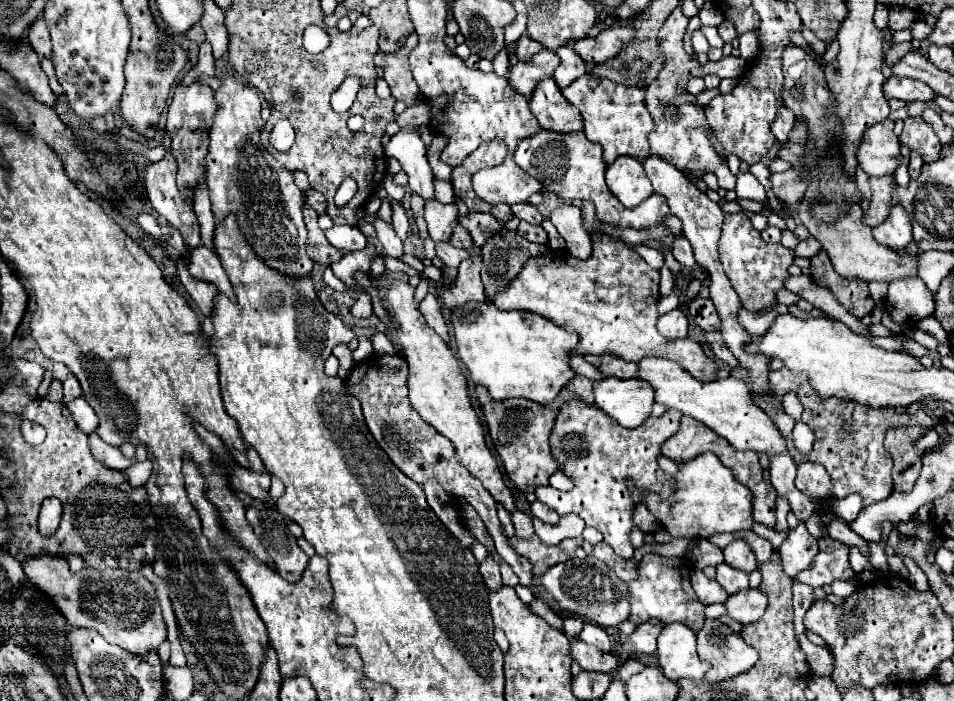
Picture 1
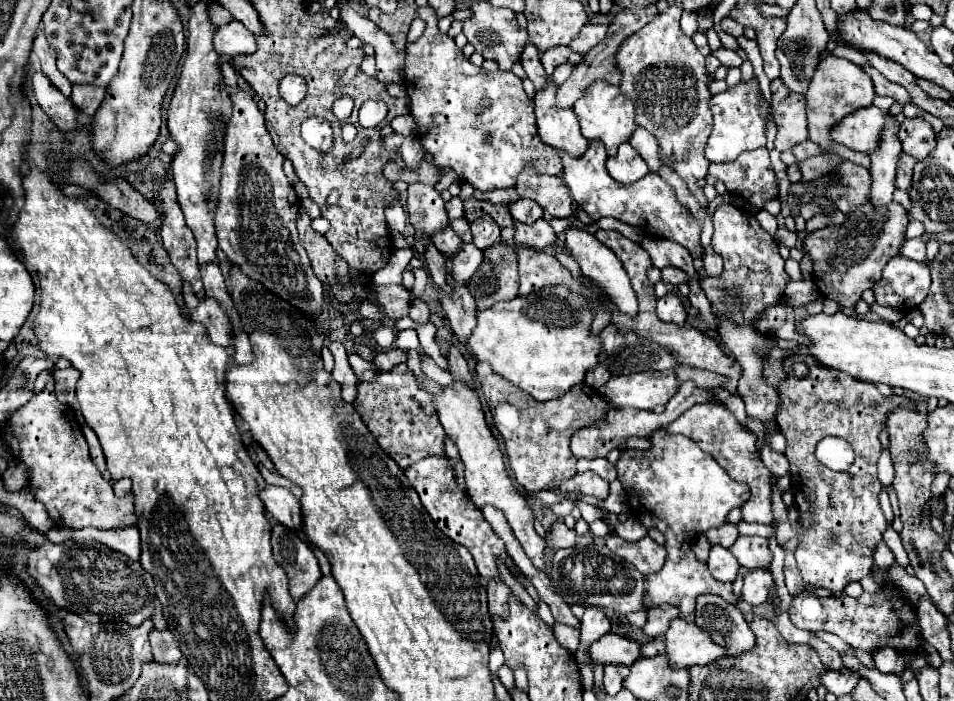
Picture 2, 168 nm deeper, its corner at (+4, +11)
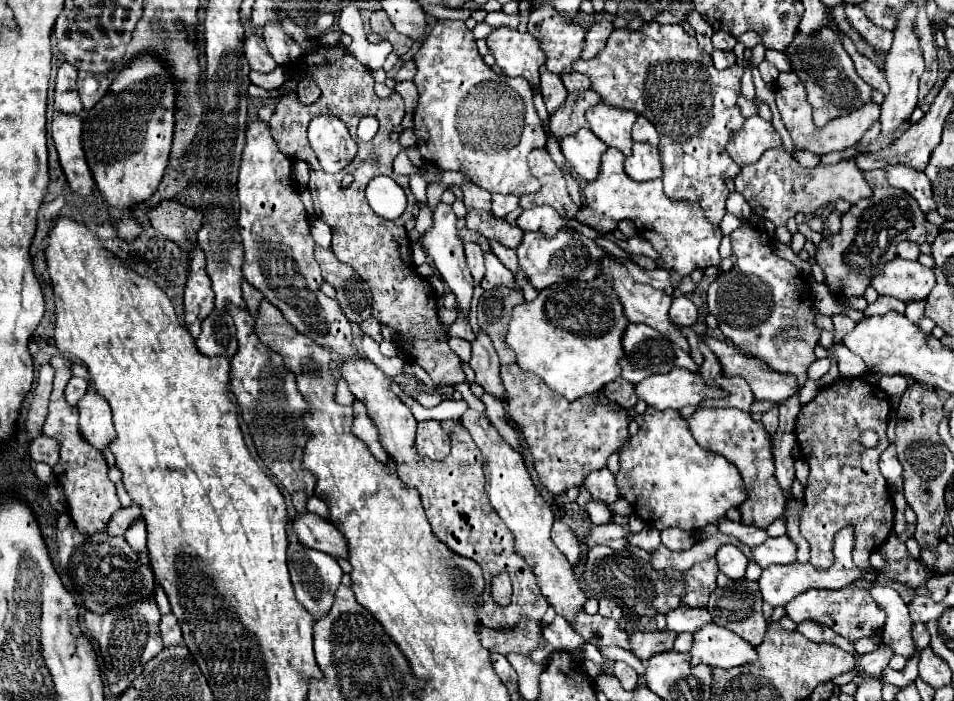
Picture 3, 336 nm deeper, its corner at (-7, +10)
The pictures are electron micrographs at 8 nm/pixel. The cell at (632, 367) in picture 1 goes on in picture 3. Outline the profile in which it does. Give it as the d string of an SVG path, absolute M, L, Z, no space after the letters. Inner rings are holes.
M629 324L627 332L623 336L623 348L625 348L625 358L619 362L621 364L621 376L629 382L641 382L651 374L663 374L669 372L675 366L687 368L691 372L697 372L697 364L693 362L693 358L681 350L677 344L673 344L669 338L661 336L657 330L649 328L647 324Z

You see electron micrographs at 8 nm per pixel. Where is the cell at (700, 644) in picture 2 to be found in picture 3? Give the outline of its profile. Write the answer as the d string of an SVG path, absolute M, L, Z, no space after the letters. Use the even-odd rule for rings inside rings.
M707 624L693 634L693 648L691 648L691 664L707 664L715 668L733 668L743 664L757 662L759 656L755 648L739 638L735 632Z

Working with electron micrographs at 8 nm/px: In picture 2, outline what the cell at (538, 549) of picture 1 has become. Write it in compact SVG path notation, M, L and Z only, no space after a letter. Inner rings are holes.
M564 521L552 523L550 531L546 531L546 545L552 551L558 551L560 547L588 547L592 543L592 535L576 535L574 529L568 529Z

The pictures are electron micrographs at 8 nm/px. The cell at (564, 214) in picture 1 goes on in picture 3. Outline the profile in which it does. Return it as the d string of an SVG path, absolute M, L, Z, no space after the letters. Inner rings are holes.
M605 256L603 264L601 264L601 274L609 276L609 280L615 284L615 292L625 308L625 314L629 316L631 322L641 322L641 324L647 324L651 328L655 328L657 332L661 332L663 336L667 336L671 342L675 342L679 348L683 348L685 352L689 352L689 344L687 344L687 338L683 336L683 332L669 320L669 306L671 306L671 296L667 296L665 292L661 290L655 290L653 286L645 286L645 284L635 284L635 280L631 280L631 274L621 268L621 264L617 264L613 258Z

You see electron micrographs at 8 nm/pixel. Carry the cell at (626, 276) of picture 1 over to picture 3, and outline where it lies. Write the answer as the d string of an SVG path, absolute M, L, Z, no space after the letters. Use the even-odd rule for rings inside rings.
M705 336L703 340L705 340L705 344L709 344L709 348L721 360L725 376L745 378L757 400L769 400L769 402L781 404L799 390L795 376L781 374L781 372L767 368L767 364L763 360L759 360L755 356L747 356L745 352L741 352L739 348L727 344L727 342L721 342L721 340L715 340L709 336Z

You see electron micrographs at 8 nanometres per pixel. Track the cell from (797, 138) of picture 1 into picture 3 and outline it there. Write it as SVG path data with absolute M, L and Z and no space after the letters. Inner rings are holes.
M793 72L779 74L773 92L775 92L775 100L777 100L777 108L779 108L781 120L783 120L785 128L789 130L795 146L801 148L801 150L815 152L819 156L823 156L827 152L833 152L833 150L845 150L849 146L855 146L861 140L863 132L867 132L869 126L875 120L879 120L879 106L875 102L867 102L861 108L857 108L855 112L831 120L825 128L817 128L813 122L812 108L810 104L805 102L805 90L803 90L803 86L799 84L799 78Z

